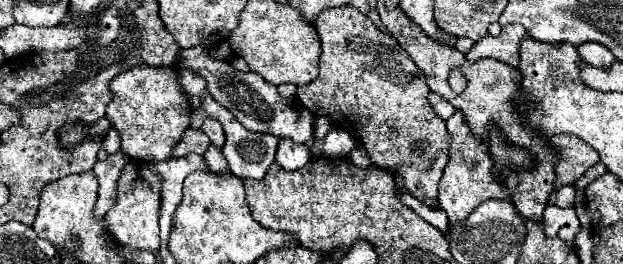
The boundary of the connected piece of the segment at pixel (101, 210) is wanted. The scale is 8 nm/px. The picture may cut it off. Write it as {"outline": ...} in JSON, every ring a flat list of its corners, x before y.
{"outline":[[116,152,116,154,108,154,104,160,98,160,94,164,92,170,100,182,100,194,94,208,96,218,102,218,112,208,114,198,116,198,116,180,126,162,128,162,128,156,124,152]]}

